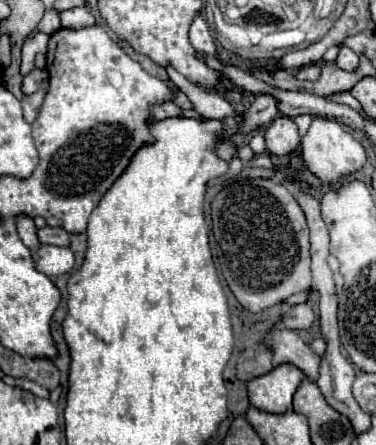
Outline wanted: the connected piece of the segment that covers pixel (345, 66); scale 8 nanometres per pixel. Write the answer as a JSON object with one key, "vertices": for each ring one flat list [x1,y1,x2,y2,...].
{"vertices":[[340,48,340,54,336,58,336,66,340,66,346,72,354,72,358,68,358,54,352,52,350,48]]}

